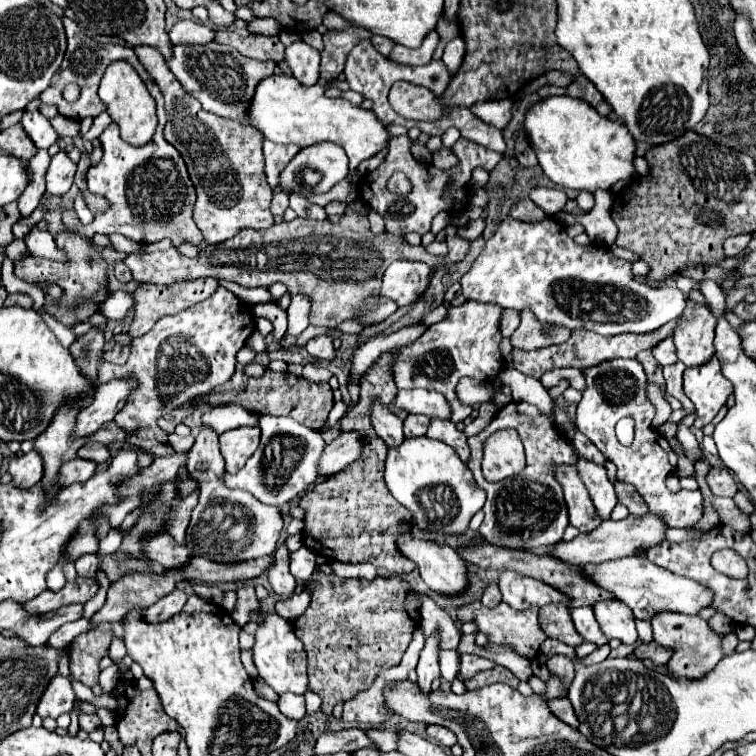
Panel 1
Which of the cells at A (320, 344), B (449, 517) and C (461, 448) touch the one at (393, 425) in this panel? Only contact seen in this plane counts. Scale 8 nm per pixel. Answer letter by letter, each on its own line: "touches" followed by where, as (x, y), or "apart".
A: apart
B: touches (398, 444)
C: apart

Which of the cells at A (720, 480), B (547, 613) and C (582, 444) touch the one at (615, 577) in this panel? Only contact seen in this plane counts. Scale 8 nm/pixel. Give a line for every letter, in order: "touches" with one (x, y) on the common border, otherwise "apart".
A: apart
B: apart
C: apart

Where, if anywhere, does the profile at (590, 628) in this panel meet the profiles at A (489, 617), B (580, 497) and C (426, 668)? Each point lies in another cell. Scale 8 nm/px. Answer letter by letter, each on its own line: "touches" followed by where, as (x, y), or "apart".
A: apart
B: apart
C: apart

